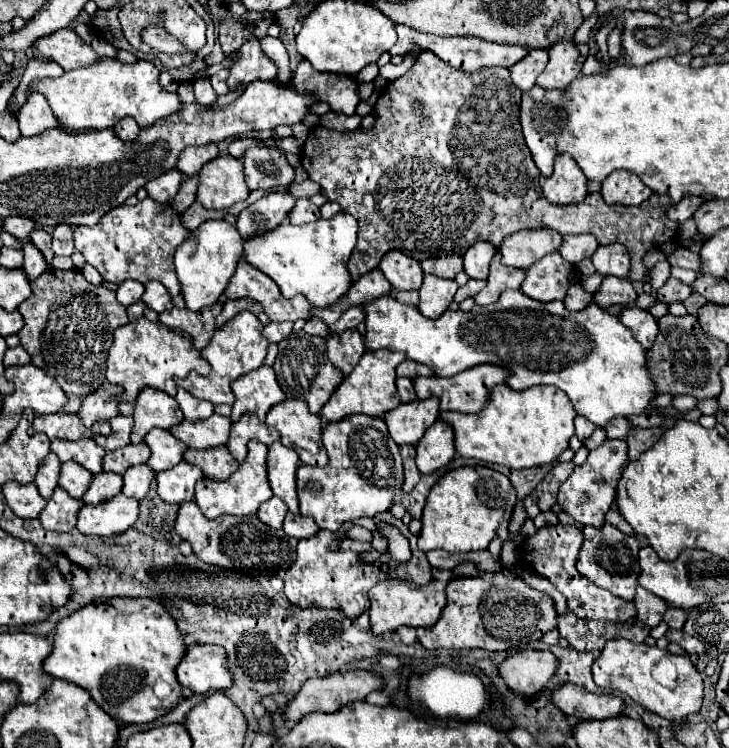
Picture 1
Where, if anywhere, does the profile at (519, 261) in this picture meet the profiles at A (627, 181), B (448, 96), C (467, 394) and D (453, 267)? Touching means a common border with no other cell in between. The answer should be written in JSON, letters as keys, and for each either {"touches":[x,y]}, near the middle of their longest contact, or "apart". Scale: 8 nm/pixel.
{"A":"apart","B":{"touches":[531,228]},"C":"apart","D":"apart"}

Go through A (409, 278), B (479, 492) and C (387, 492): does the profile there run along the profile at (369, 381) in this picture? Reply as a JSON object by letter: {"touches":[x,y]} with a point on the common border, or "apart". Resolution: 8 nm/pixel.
{"A":"apart","B":"apart","C":{"touches":[353,414]}}

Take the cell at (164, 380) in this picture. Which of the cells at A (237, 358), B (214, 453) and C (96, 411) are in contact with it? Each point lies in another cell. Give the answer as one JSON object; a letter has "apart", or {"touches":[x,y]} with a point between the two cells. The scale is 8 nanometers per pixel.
{"A":{"touches":[194,370]},"B":"apart","C":{"touches":[115,384]}}

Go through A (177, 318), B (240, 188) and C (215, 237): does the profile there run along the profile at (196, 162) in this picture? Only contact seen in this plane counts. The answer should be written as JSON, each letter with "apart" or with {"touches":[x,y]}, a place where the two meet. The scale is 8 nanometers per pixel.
{"A":"apart","B":{"touches":[207,162]},"C":"apart"}

